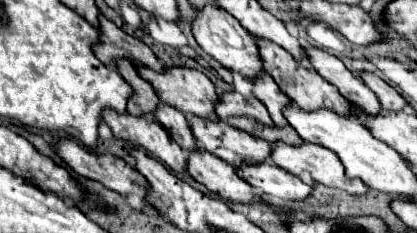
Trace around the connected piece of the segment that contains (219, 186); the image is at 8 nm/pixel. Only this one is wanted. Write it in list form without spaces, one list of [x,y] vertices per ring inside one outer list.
[[[195,149],[187,157],[187,175],[205,185],[209,191],[215,191],[219,197],[235,203],[261,201],[259,195],[235,173],[235,167],[215,157],[205,149]]]

